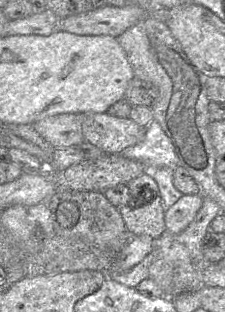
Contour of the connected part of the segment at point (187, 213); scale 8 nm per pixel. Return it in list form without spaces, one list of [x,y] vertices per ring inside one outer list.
[[[184,194],[172,206],[165,208],[166,231],[172,234],[182,232],[193,221],[202,203],[200,194]]]

